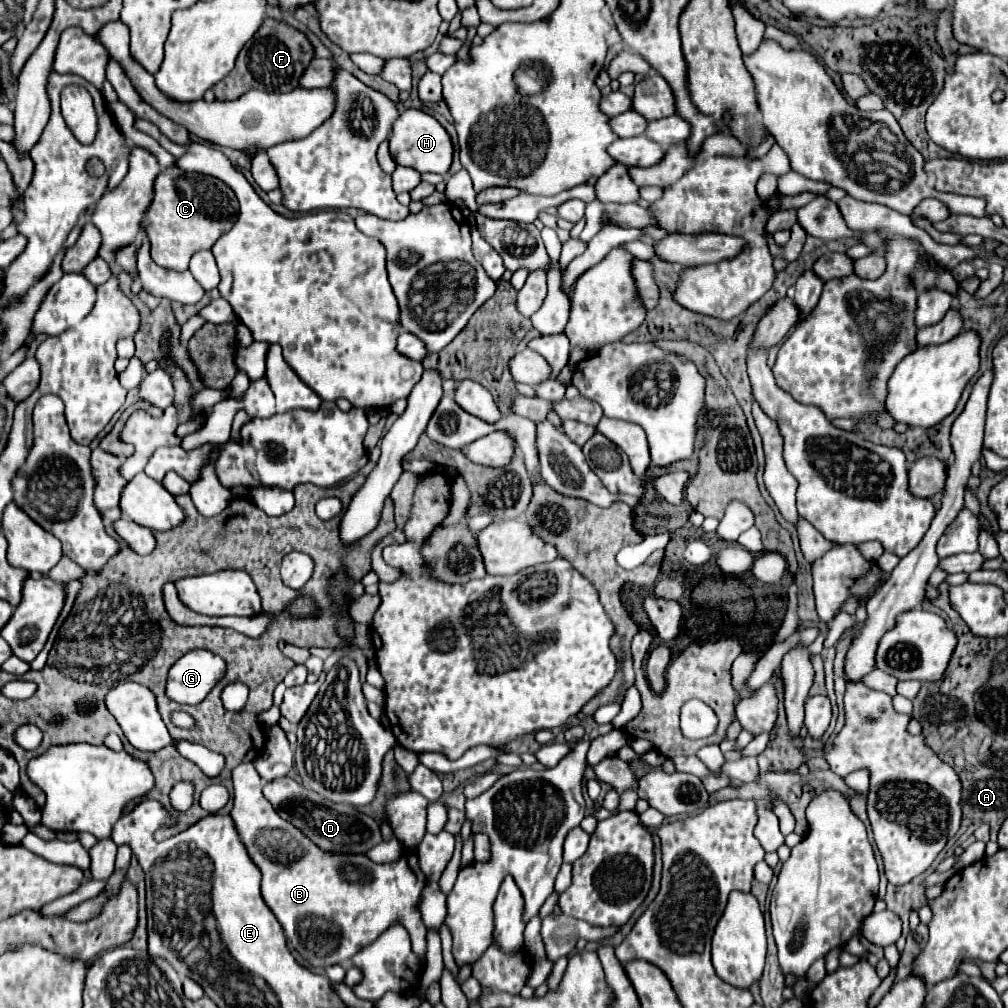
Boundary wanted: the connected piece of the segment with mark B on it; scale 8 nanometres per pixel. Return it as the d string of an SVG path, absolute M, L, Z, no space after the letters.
M242 762L232 770L234 784L234 808L230 812L236 832L248 850L248 856L262 872L262 898L266 906L274 912L284 928L288 944L302 954L314 968L334 966L350 960L358 950L374 942L388 926L401 923L410 934L413 952L426 962L426 926L422 921L418 904L423 883L418 879L410 882L410 872L406 872L404 862L374 864L364 856L340 856L324 854L316 844L308 842L300 830L290 822L282 820L272 804L262 794L262 778L254 770L252 762Z

